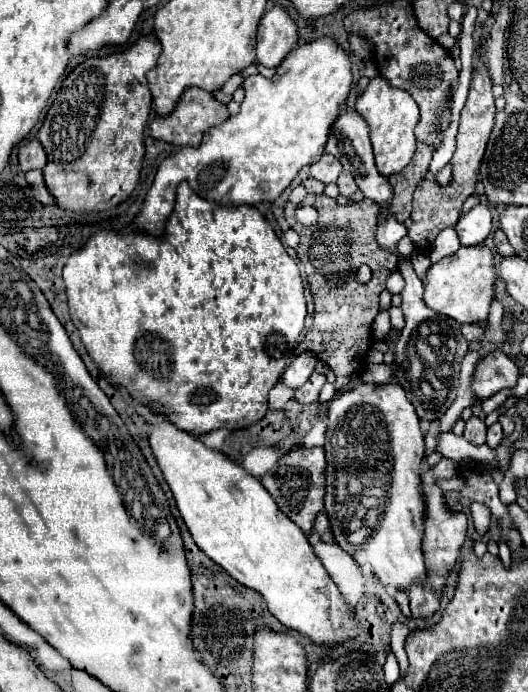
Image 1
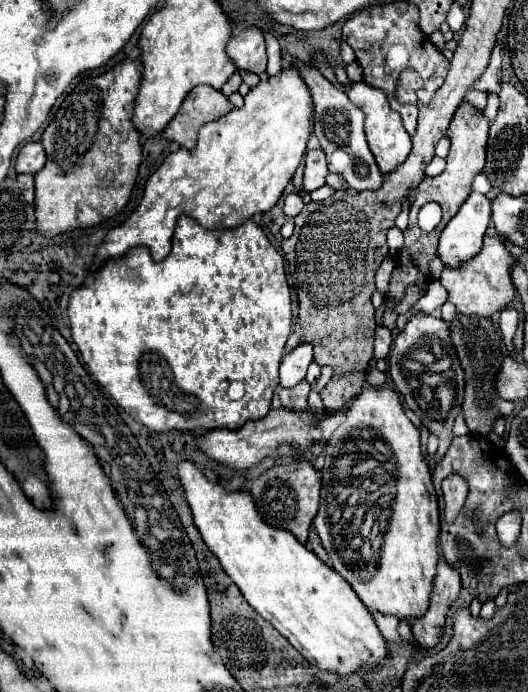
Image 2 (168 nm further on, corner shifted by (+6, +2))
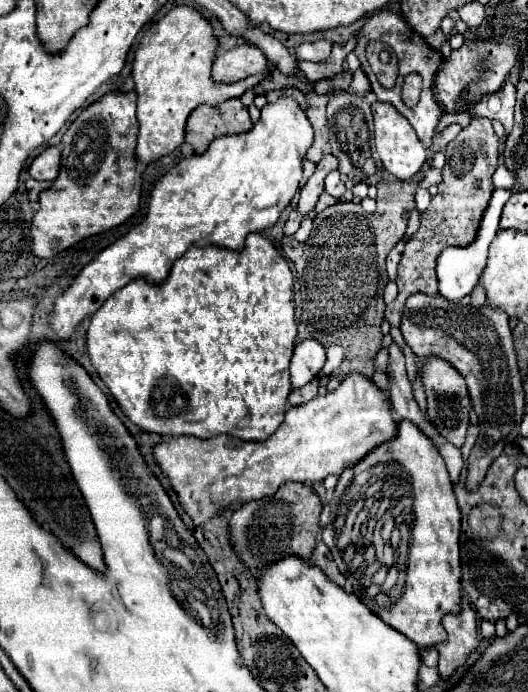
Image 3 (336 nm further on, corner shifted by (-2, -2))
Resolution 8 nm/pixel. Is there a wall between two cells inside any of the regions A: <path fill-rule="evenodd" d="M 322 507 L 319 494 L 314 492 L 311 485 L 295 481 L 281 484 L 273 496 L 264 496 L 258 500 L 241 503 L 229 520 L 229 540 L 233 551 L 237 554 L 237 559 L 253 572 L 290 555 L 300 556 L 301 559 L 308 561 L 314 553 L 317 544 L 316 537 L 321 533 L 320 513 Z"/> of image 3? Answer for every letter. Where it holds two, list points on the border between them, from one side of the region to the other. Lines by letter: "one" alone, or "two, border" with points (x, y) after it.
A: one

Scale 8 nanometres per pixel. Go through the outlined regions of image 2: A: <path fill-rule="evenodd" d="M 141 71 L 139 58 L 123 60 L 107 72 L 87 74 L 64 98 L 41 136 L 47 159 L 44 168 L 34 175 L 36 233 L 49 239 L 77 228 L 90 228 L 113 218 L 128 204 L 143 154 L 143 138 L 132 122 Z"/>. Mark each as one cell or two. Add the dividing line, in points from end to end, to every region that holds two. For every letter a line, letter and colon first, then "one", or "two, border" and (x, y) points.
A: one

